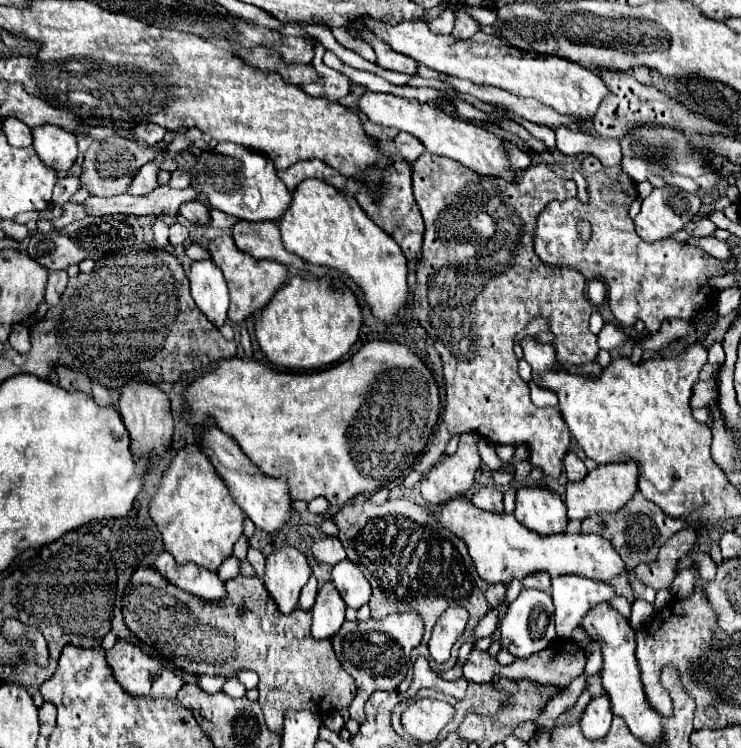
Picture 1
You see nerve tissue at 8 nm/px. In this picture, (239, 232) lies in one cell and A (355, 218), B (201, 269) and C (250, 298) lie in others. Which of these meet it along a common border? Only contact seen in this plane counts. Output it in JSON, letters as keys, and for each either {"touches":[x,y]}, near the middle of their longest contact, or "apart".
{"A":{"touches":[284,245]},"B":"apart","C":{"touches":[253,256]}}

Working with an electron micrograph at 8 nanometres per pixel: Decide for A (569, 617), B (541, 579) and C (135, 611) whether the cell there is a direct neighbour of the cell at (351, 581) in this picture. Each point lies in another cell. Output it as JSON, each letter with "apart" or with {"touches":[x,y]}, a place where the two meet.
{"A":"apart","B":"apart","C":"apart"}

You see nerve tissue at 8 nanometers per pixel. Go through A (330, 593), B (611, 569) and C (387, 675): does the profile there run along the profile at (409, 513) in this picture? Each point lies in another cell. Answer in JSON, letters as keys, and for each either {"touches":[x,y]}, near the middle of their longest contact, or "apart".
{"A":"apart","B":{"touches":[466,548]},"C":{"touches":[406,611]}}

